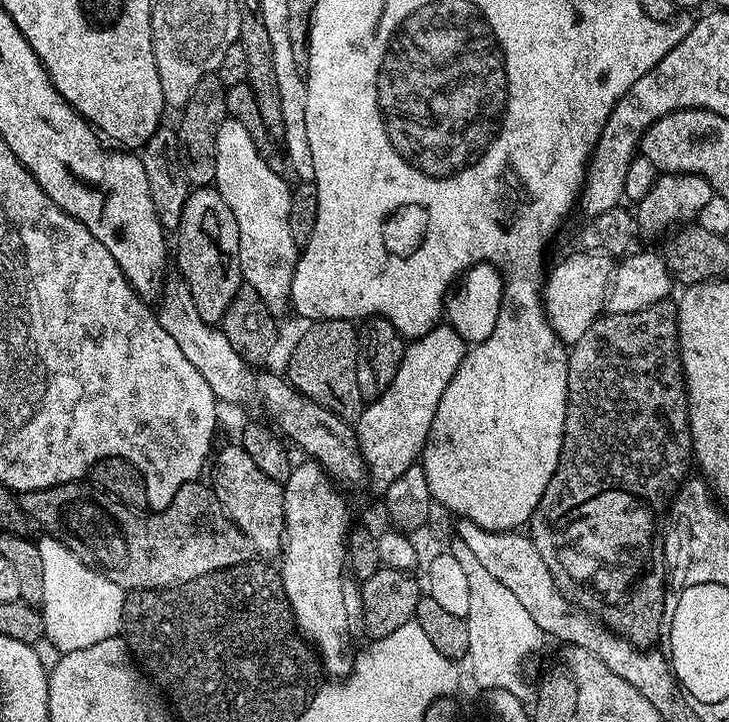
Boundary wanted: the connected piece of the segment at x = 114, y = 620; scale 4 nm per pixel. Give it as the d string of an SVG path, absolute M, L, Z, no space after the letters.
M44 534L41 537L36 540L36 545L38 554L42 554L42 615L47 643L52 643L57 653L63 654L86 650L86 646L94 646L94 642L106 642L106 638L121 635L125 589L74 558L68 547L58 542L55 536Z

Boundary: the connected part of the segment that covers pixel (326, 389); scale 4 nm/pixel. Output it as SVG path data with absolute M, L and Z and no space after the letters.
M317 320L307 325L292 357L288 360L286 379L306 399L332 411L341 419L352 422L366 407L358 390L358 328L350 320Z

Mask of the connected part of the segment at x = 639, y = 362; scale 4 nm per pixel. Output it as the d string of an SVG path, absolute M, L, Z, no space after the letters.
M667 299L659 300L658 303L646 306L642 310L634 310L630 314L608 312L594 321L576 343L571 345L568 354L568 413L564 419L564 441L560 461L538 506L532 512L530 521L530 535L534 546L538 546L538 554L542 554L542 562L546 562L546 566L549 567L553 581L561 594L572 604L595 616L601 624L607 625L617 635L641 649L651 649L659 636L661 639L662 625L666 620L665 589L652 588L652 580L648 577L648 568L661 567L662 564L658 555L656 519L659 516L661 519L665 515L666 498L671 498L679 492L681 484L689 475L688 463L691 465L694 460L692 431L688 429L688 388L684 384L684 367L680 361L680 331L676 309L677 305L671 299Z

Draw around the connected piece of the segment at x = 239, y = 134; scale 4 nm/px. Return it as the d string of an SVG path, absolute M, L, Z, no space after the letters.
M231 118L222 122L216 139L216 178L214 186L226 198L226 206L234 210L240 239L240 275L247 287L258 290L262 302L273 314L289 307L292 299L292 279L296 269L298 244L292 237L294 192L264 161L256 149L254 136L242 124Z

